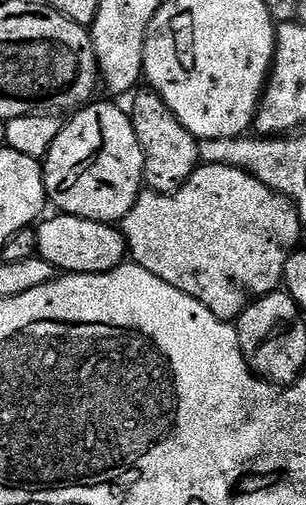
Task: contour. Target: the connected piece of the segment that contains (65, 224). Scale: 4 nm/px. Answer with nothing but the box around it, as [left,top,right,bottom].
[38,213,128,274]

